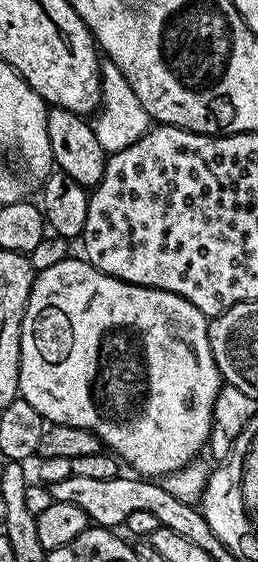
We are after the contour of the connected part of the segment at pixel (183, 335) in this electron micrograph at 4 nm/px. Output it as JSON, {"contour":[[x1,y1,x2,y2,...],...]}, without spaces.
{"contour":[[70,256,60,263,53,264,51,268,38,271,35,275,35,283,31,285,31,295,27,301,21,328,20,395,29,404,33,404,33,408,37,408,37,412,48,423,85,428,90,434,97,435,100,443,114,454,120,463,127,465,128,462,135,469,132,471,136,475,148,480,162,479,164,475,182,469,197,457,202,451,199,449,206,444,211,432,213,433,215,397,219,394,221,379,209,344,208,325,208,315,202,314,193,304,189,304,189,300,173,292,122,282,93,268,82,257]]}

